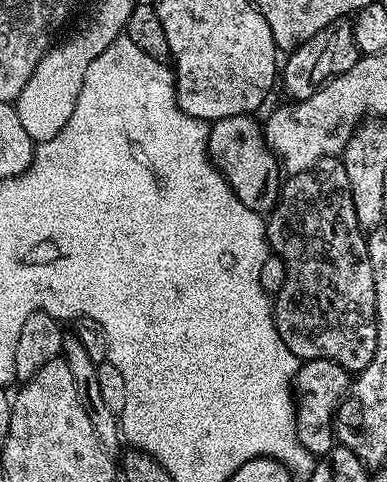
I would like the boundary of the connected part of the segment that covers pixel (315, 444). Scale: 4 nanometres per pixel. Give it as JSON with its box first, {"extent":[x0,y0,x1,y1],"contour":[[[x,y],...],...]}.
{"extent":[293,359,349,457],"contour":[[[308,359],[295,374],[293,384],[295,397],[295,432],[309,449],[309,453],[316,457],[330,455],[333,446],[333,420],[339,406],[349,395],[349,372],[341,365],[324,359]]]}

